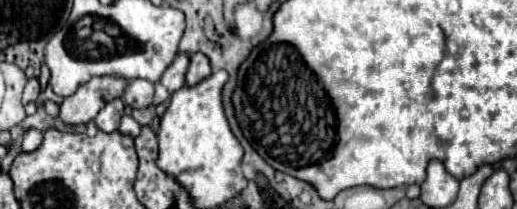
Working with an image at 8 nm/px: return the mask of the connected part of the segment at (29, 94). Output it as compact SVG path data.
M29 79L27 87L25 87L25 91L23 91L23 105L31 103L31 101L37 101L39 91L41 91L41 89L39 89L39 81L37 81L37 79Z

